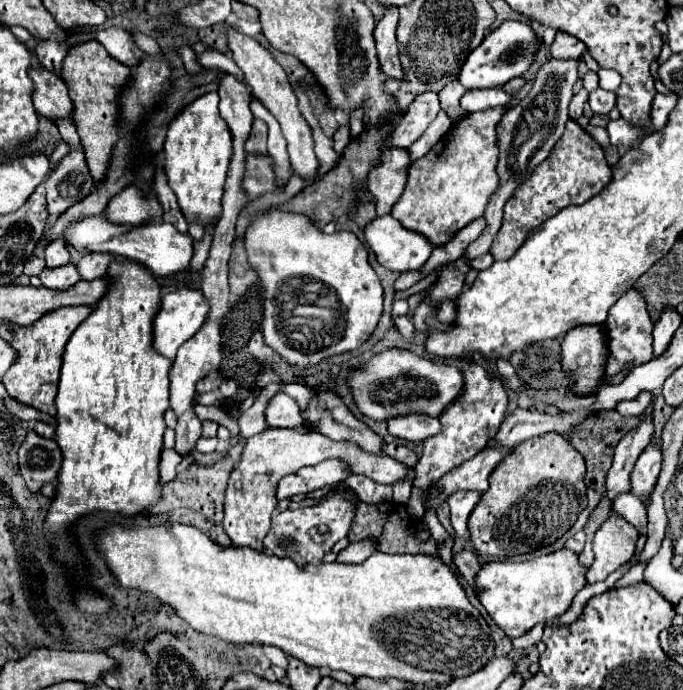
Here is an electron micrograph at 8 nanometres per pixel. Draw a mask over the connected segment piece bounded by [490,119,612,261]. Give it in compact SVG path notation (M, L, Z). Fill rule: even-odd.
M568 121L564 135L560 137L558 145L554 145L550 157L534 169L528 181L524 181L514 197L504 205L504 221L496 241L492 243L490 253L496 261L510 259L520 245L526 241L528 233L540 227L546 219L556 215L560 209L568 205L582 205L600 193L612 181L612 169L606 163L602 147L576 123Z

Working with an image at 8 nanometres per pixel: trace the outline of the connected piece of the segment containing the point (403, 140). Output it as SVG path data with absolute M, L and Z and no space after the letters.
M420 93L410 105L408 113L396 121L396 129L388 139L388 147L410 147L426 127L436 119L440 111L440 99L436 93Z

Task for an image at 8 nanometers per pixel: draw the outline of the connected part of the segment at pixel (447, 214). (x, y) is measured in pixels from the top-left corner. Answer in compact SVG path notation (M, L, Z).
M492 107L486 111L470 113L462 121L458 121L434 147L428 155L412 163L410 175L408 175L408 189L404 189L400 201L392 207L392 217L396 217L404 227L424 233L432 245L440 245L452 237L452 233L460 231L464 225L472 223L474 219L482 217L488 197L498 187L498 139L496 139L496 125L502 121L506 113L506 107Z

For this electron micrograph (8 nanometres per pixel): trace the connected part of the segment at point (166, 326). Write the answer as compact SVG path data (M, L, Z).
M180 287L174 293L166 293L162 297L162 309L160 309L160 313L156 315L156 321L154 321L156 351L166 355L168 359L174 359L178 347L202 329L202 325L208 319L208 313L210 313L210 303L208 303L208 299L204 297L204 293L200 289Z

